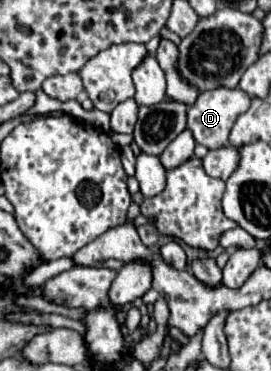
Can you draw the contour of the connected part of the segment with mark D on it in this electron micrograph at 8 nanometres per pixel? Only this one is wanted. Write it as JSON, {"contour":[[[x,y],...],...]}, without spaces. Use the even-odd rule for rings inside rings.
{"contour":[[[218,87],[204,91],[198,101],[188,109],[188,127],[196,143],[218,149],[228,145],[228,133],[238,119],[250,107],[250,97],[240,89]]]}

